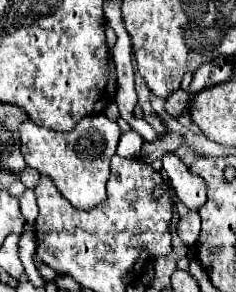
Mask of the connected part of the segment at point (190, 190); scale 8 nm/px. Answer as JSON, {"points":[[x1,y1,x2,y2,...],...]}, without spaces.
{"points":[[177,153,163,155,163,169,167,171,179,201,189,211,199,211,199,207,207,201,207,187,203,185,203,179,191,175,191,169,177,157]]}

